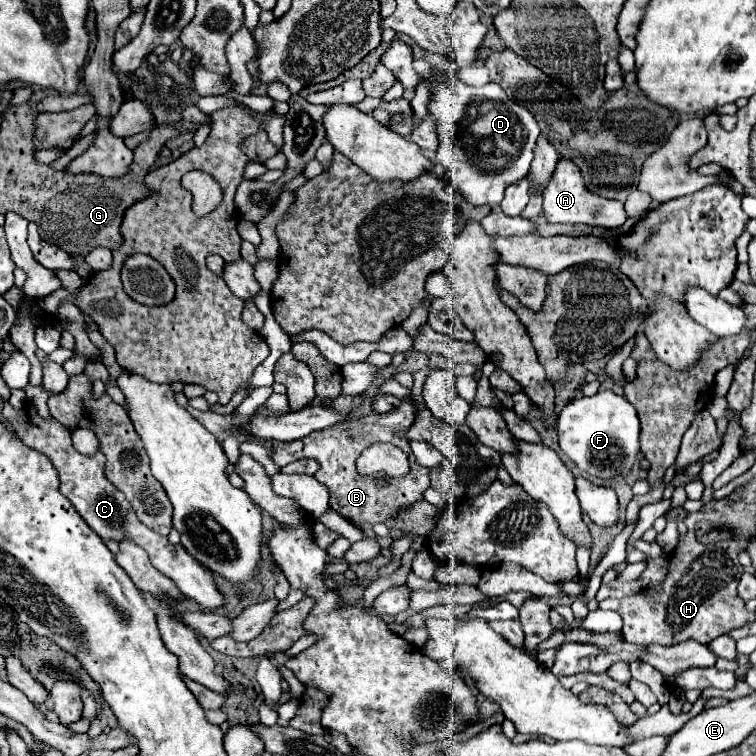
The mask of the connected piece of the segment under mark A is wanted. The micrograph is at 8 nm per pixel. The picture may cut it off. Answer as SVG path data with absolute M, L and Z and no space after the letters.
M559 160L557 168L549 180L549 186L543 192L543 214L551 224L559 224L559 222L577 224L579 222L579 224L601 226L601 228L619 228L627 220L627 212L621 202L599 198L599 196L587 192L587 188L583 188L581 172L571 160Z

